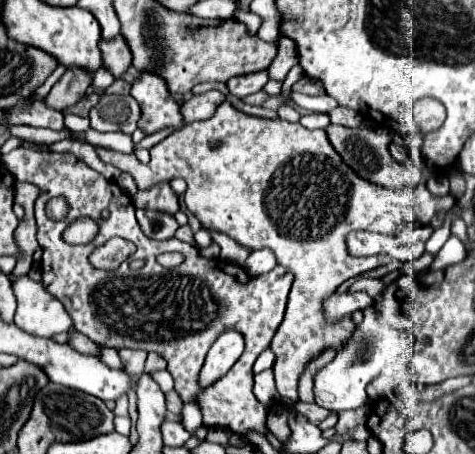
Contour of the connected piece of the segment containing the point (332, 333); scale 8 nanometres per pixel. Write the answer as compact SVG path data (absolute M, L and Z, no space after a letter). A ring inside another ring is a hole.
M227 100L219 104L219 108L209 120L191 122L175 130L157 146L153 146L151 162L147 166L143 166L135 154L123 154L105 148L97 148L97 154L105 164L113 164L121 172L131 174L139 190L151 188L155 182L185 178L185 182L189 184L189 190L185 192L185 206L189 208L189 212L195 214L195 218L201 222L203 228L221 232L239 242L247 250L271 248L273 254L277 256L277 262L281 266L287 266L295 274L285 318L273 336L273 346L269 346L277 356L273 364L277 392L281 398L289 398L293 402L297 402L297 382L299 374L303 372L303 362L307 362L311 354L323 350L323 346L335 346L339 350L339 346L347 342L347 334L351 334L355 326L351 316L345 316L337 322L329 322L323 314L323 302L345 280L391 262L391 258L383 254L371 258L349 256L345 248L345 236L351 230L399 234L403 228L411 228L413 224L417 224L421 216L423 226L429 226L439 212L447 212L455 204L455 198L451 194L433 196L427 190L427 186L419 188L409 186L403 190L381 190L379 186L371 186L343 164L339 154L335 154L333 146L329 144L325 130L307 130L301 124L291 124L279 118L265 120L247 116L235 110Z

